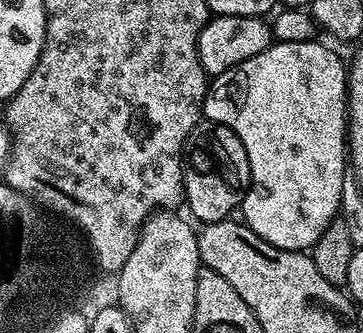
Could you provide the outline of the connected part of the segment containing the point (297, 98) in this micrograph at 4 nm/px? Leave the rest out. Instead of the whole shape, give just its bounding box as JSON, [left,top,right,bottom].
[204,39,347,251]

